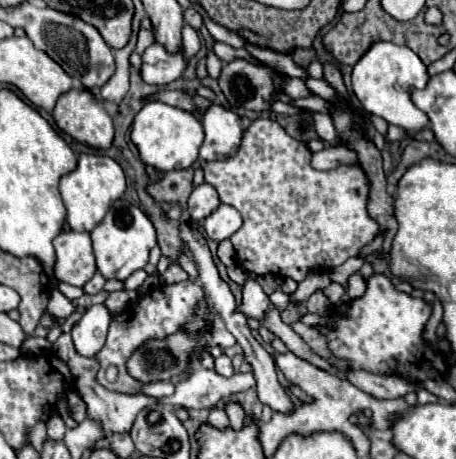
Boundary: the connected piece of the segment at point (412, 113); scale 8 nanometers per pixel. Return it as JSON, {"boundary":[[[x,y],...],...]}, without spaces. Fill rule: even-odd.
{"boundary":[[[375,42],[353,66],[351,78],[353,78],[353,92],[369,114],[381,116],[389,124],[399,126],[413,134],[421,132],[429,124],[427,114],[421,112],[411,100],[411,90],[425,88],[429,82],[427,66],[411,48],[397,46],[393,42]]]}

